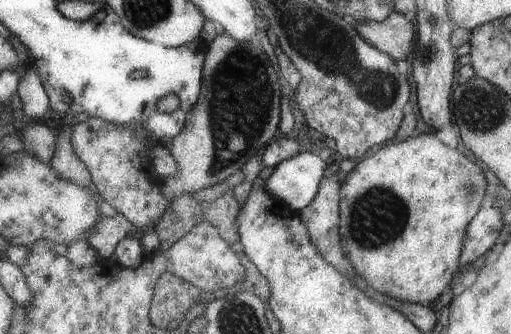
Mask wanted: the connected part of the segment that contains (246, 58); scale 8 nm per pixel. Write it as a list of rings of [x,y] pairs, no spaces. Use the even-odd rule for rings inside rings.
[[[218,32],[210,44],[207,44],[204,62],[204,76],[200,98],[188,112],[184,130],[171,140],[169,146],[178,166],[174,177],[160,177],[159,192],[169,203],[181,193],[196,193],[202,188],[215,186],[231,174],[235,174],[261,148],[269,144],[279,126],[279,104],[281,104],[281,84],[279,71],[267,58],[265,51],[253,44],[253,41],[235,40],[229,33]]]

